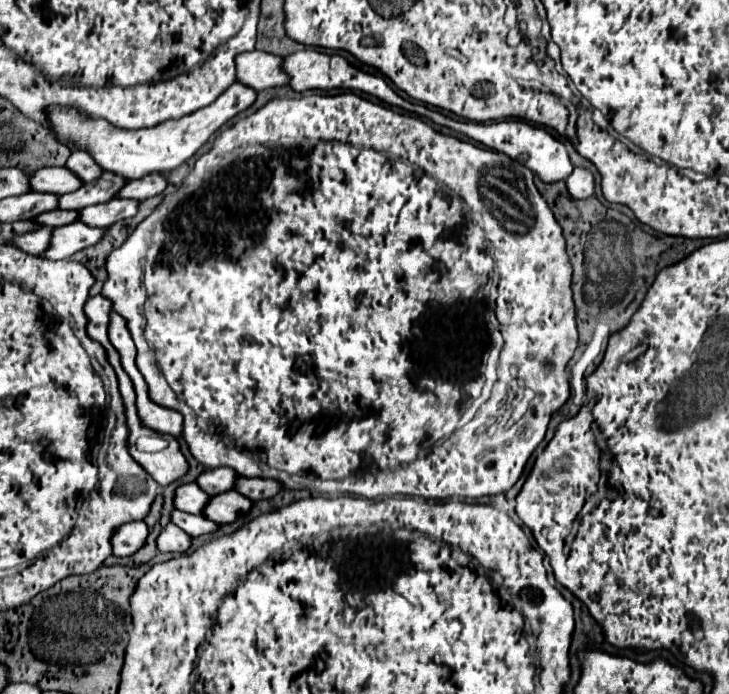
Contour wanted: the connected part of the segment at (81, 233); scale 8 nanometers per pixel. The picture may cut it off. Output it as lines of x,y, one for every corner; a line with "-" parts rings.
80,220
60,226
60,228
54,228
54,242
50,244
50,250
46,252
46,258
56,258
56,260
70,258
74,252
100,242
102,236
106,234
106,230
108,228
88,226

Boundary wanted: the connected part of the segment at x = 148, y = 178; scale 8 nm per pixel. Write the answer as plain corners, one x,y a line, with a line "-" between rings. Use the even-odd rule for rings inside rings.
160,172
146,174
144,178
138,178
134,182
126,182
126,186
118,192
120,198
134,198
134,200
146,200
156,194
162,194
168,184
168,178

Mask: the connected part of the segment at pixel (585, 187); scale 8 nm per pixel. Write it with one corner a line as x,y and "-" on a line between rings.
574,168
566,186
572,198
588,198
594,194
594,174
588,168

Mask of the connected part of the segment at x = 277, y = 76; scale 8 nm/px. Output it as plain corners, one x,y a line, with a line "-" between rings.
262,50
242,52
236,58
238,82
252,86
254,90
288,86
290,76
282,70
282,62
284,58
278,58
276,54
268,54

